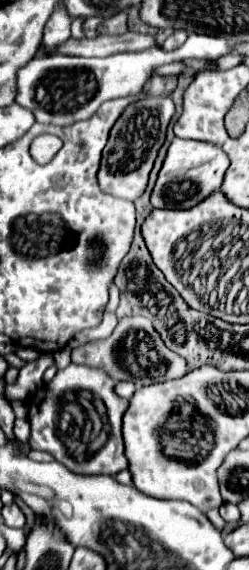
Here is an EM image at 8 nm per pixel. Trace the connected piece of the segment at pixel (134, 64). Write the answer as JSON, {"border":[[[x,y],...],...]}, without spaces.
{"border":[[[190,34],[184,46],[174,52],[162,52],[160,48],[150,48],[144,52],[126,52],[114,54],[108,58],[80,58],[80,56],[34,56],[20,72],[18,72],[18,96],[16,102],[34,112],[36,122],[42,124],[72,124],[78,120],[90,118],[102,102],[134,96],[144,84],[152,78],[152,70],[166,62],[176,62],[184,58],[204,58],[214,60],[232,52],[232,46],[226,38],[206,36],[206,34]]]}

